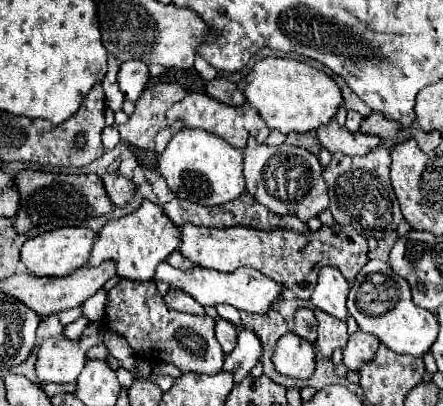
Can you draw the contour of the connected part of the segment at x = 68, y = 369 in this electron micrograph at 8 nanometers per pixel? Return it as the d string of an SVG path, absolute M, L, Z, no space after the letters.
M90 324L78 340L70 340L64 334L54 340L44 340L38 348L38 380L42 384L74 384L84 368L84 354L94 344L102 344L102 332L98 324Z

